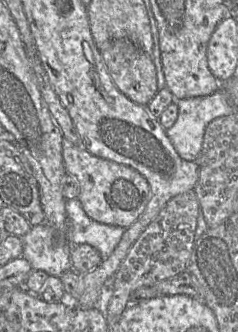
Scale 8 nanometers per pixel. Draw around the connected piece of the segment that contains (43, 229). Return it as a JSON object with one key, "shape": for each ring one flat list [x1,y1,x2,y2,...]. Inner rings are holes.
{"shape":[[46,222,31,229,21,237,23,244,22,256,31,265,33,271,41,270,50,277,60,277,72,269,70,250,66,236,56,231]]}

